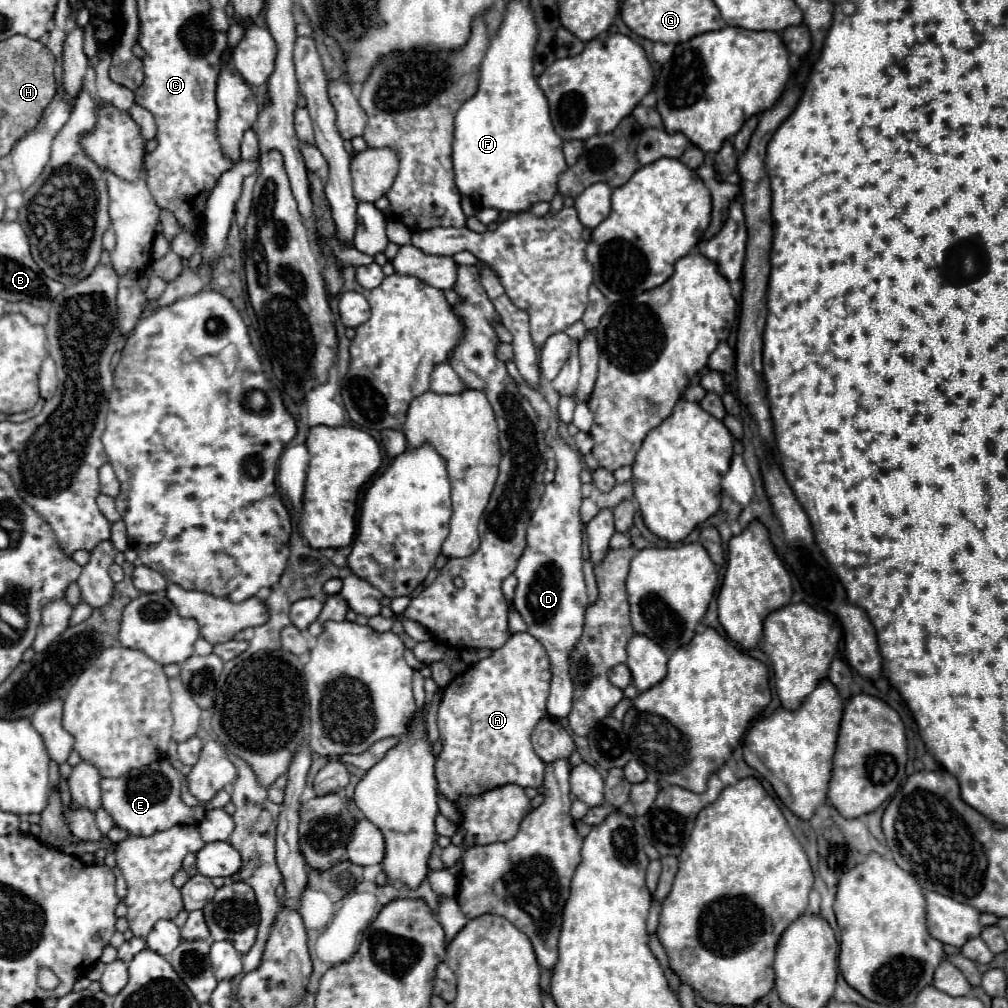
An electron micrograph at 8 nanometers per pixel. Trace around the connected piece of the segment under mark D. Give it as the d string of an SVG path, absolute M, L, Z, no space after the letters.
M563 439L551 443L557 457L555 481L545 487L537 511L531 515L527 529L527 545L517 561L515 577L519 585L515 589L515 609L527 623L527 633L533 635L547 651L551 663L551 693L547 711L551 717L567 717L573 703L573 681L569 675L571 653L583 633L583 617L589 605L583 579L583 521L579 517L581 507L581 455L571 449Z

